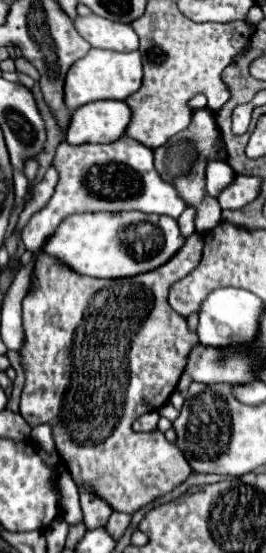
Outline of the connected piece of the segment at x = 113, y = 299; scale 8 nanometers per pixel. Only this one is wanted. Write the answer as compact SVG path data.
M192 234L178 254L160 268L126 280L100 280L80 276L58 258L40 254L36 258L34 292L22 302L26 342L20 354L26 368L26 386L20 398L20 414L30 426L50 424L58 454L68 464L74 482L90 484L100 498L120 512L132 514L162 498L192 472L178 446L168 442L163 433L136 434L132 424L138 416L158 410L170 400L192 348L198 346L198 336L170 308L168 290L198 266L200 256L202 240L198 234Z

